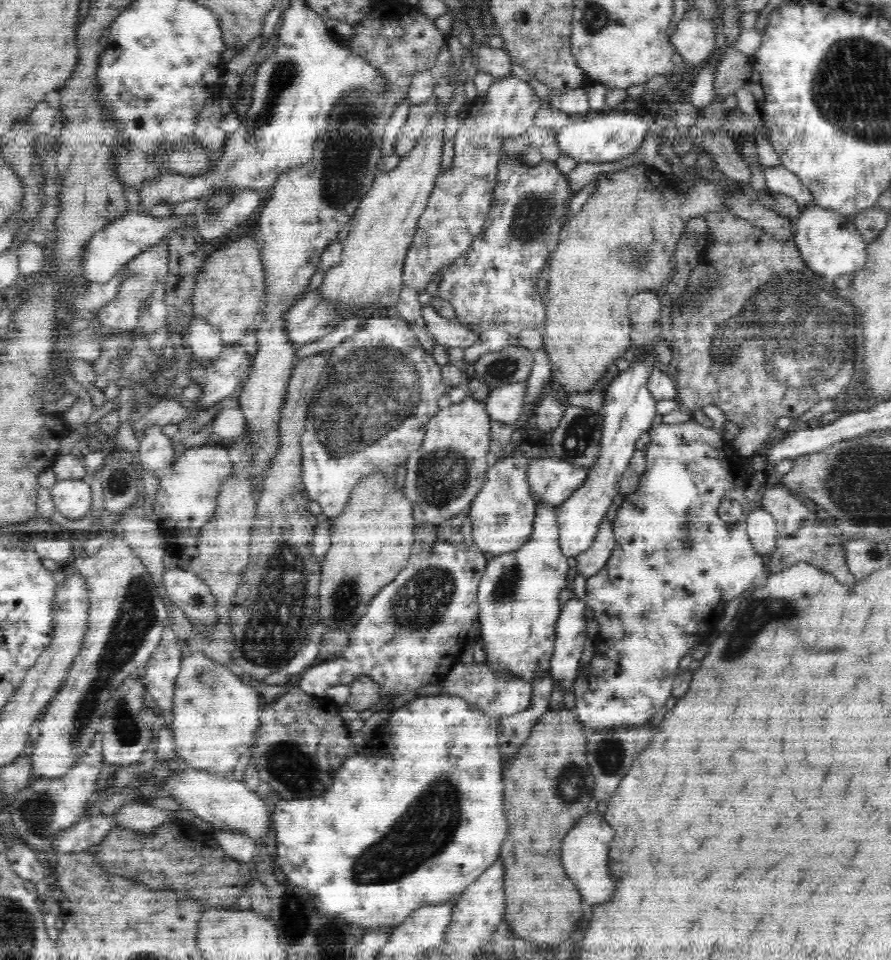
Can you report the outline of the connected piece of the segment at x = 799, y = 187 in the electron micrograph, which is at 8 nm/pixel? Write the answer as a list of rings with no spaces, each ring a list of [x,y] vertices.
[[[780,166],[764,167],[765,186],[771,194],[778,193],[786,195],[794,200],[798,206],[803,208],[812,204],[812,193],[806,189],[802,180],[798,179],[796,174],[789,172],[786,168]]]

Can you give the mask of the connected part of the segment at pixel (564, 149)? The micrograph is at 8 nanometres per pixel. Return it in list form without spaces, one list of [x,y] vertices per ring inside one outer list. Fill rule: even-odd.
[[[608,110],[598,112],[598,116],[590,113],[588,117],[582,117],[569,125],[557,128],[555,130],[556,144],[558,145],[559,153],[562,156],[570,156],[574,158],[577,164],[580,163],[602,163],[613,162],[620,160],[622,157],[632,154],[638,150],[638,146],[642,144],[644,136],[648,134],[648,124],[644,122],[644,118],[631,114],[622,114],[622,112],[614,112],[610,114]]]

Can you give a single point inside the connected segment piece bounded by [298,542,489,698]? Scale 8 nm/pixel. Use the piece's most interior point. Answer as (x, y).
(415, 628)

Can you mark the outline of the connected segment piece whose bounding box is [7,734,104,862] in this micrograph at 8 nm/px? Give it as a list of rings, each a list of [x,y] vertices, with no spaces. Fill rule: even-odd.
[[[96,734],[90,750],[74,764],[74,768],[70,769],[65,777],[56,781],[32,780],[29,787],[20,790],[9,800],[7,810],[12,814],[10,822],[13,822],[16,836],[21,837],[25,844],[32,846],[42,857],[48,856],[50,862],[54,862],[56,836],[87,817],[88,800],[95,794],[102,766],[104,766],[103,743],[101,734]]]

